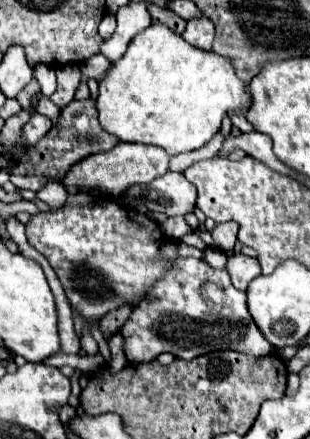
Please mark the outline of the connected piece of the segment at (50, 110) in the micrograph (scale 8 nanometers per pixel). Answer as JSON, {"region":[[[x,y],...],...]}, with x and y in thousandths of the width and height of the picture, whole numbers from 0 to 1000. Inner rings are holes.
{"region":[[[123,214],[123,223],[116,223],[116,241],[110,241],[110,251],[123,255],[123,260],[142,260],[142,264],[155,264],[168,278],[181,278],[187,273],[187,264],[194,264],[194,246],[174,237],[174,232],[161,232],[161,223],[155,219],[142,219],[142,214]]]}

